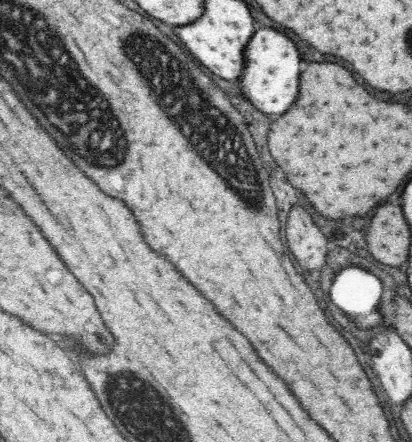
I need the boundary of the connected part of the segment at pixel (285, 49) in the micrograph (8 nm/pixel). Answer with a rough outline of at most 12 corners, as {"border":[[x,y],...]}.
{"border":[[258,30],[242,92],[264,114],[298,96],[300,54],[288,36]]}

